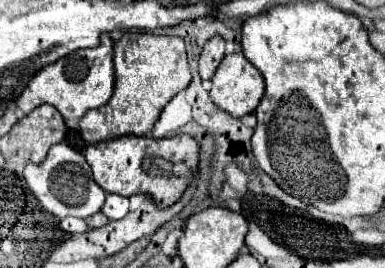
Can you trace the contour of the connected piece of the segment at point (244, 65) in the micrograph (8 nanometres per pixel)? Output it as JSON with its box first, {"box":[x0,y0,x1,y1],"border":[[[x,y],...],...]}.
{"box":[211,53,263,117],"border":[[[243,53],[225,55],[213,75],[211,99],[233,117],[253,113],[263,97],[263,75]]]}

